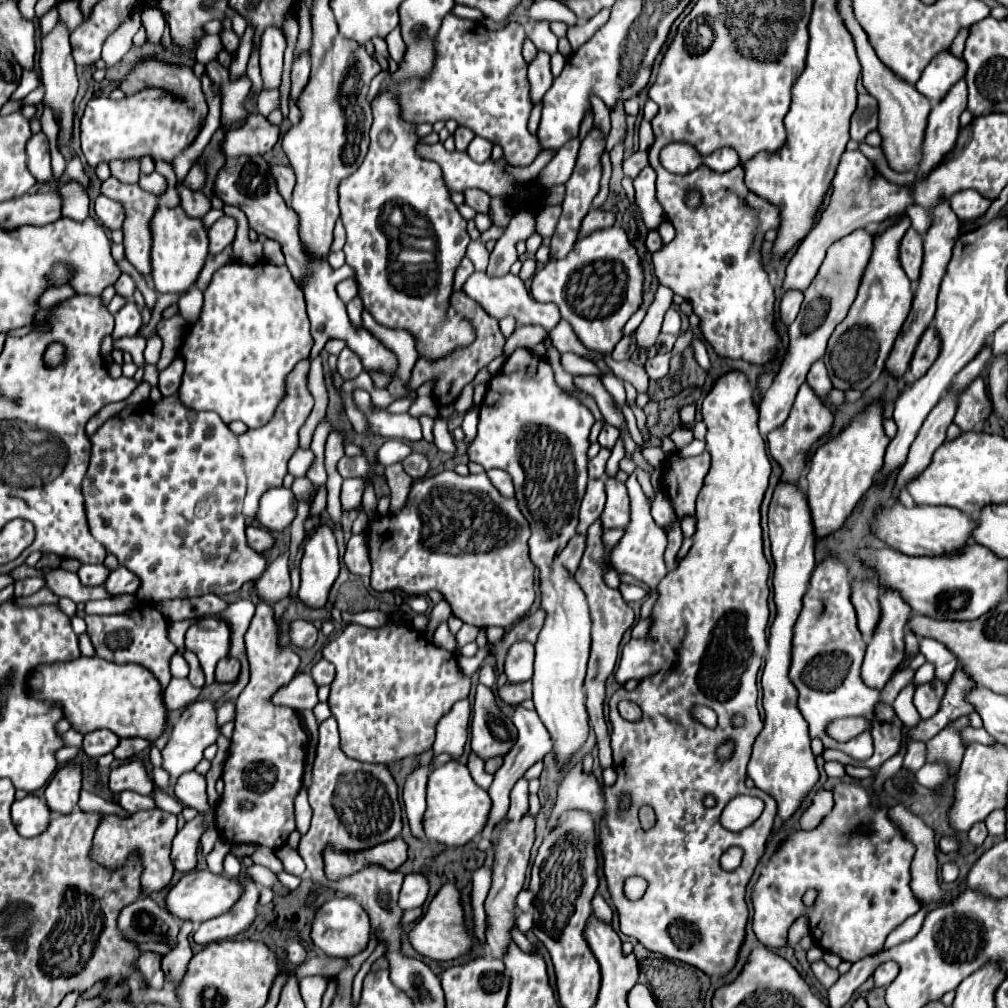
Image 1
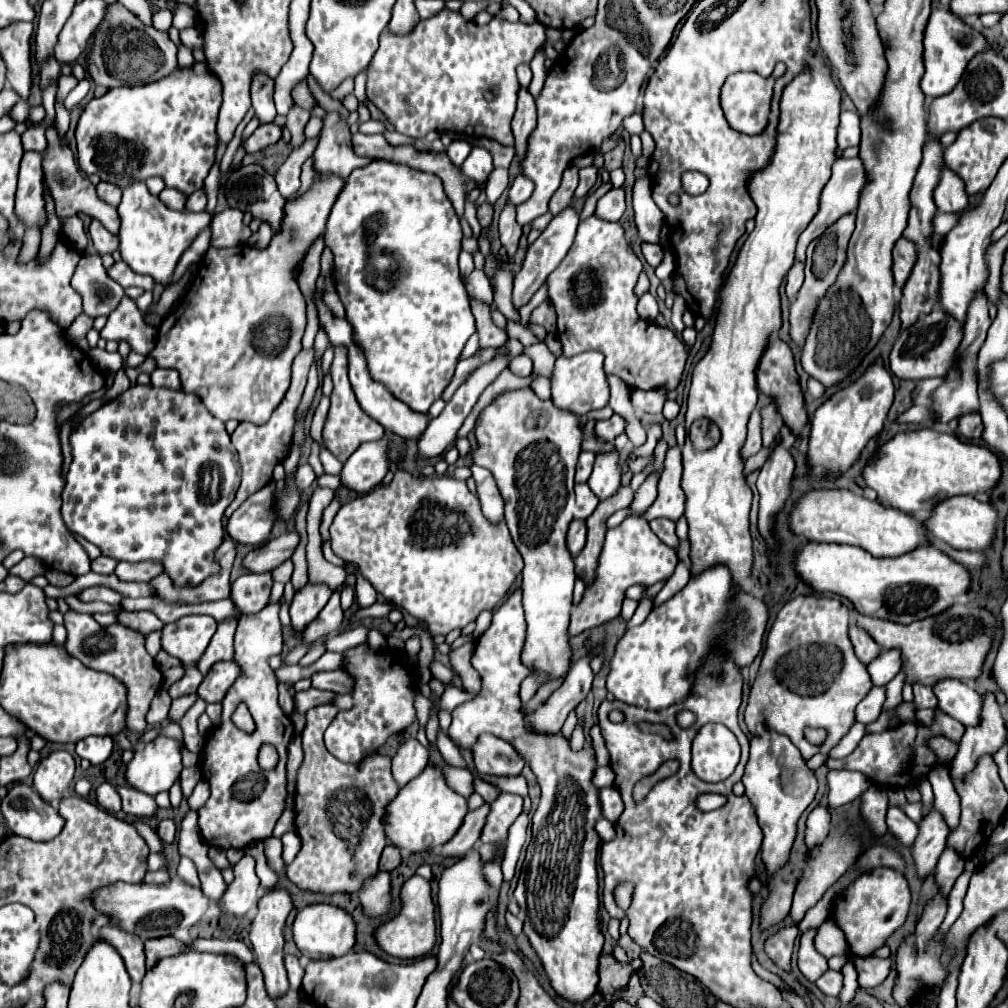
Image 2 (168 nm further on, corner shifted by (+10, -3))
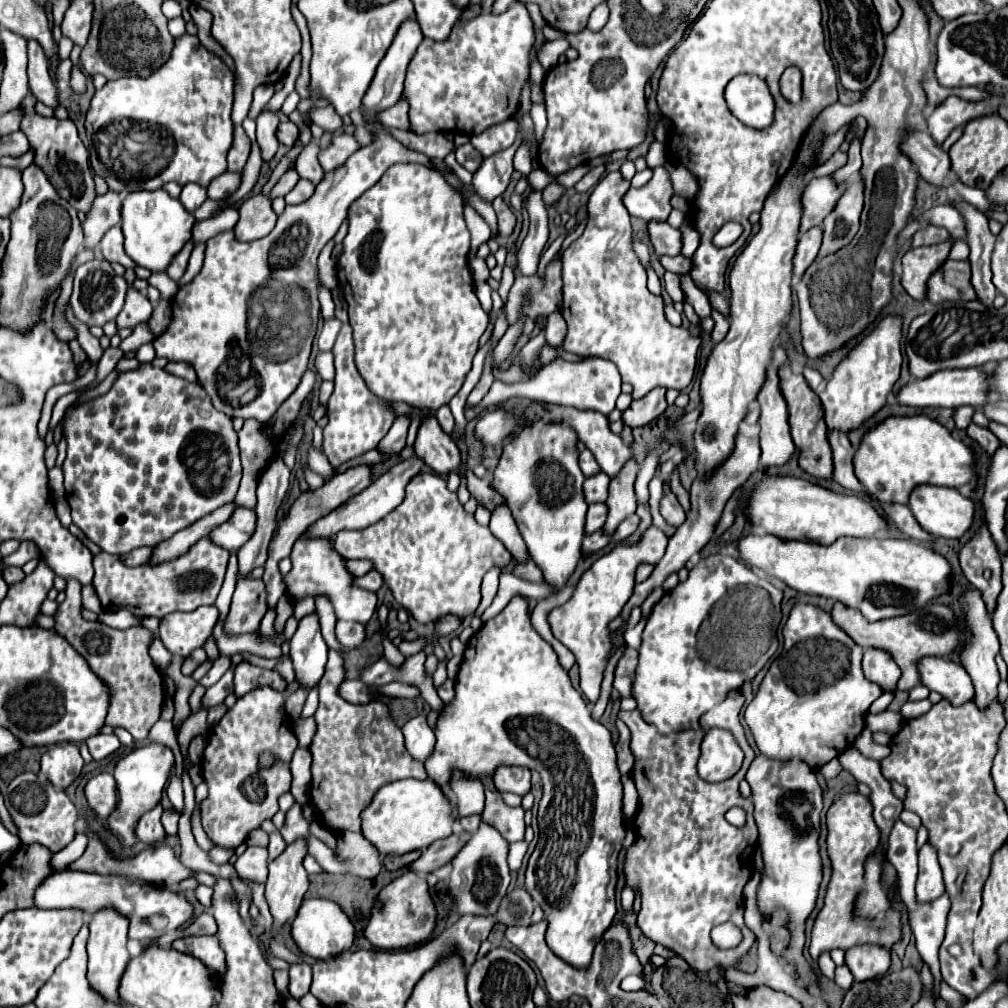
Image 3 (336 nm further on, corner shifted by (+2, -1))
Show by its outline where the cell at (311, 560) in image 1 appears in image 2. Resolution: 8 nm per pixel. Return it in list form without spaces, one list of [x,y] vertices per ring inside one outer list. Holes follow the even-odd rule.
[[[306,584],[304,588],[300,588],[300,592],[294,592],[294,598],[290,604],[292,626],[298,632],[302,632],[326,606],[330,596],[332,596],[332,590],[324,588],[324,584]]]

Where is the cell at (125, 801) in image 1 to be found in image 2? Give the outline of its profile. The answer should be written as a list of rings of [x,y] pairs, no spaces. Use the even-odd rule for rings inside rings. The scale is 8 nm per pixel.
[[[104,782],[102,786],[98,786],[98,788],[96,788],[96,796],[98,796],[98,804],[100,804],[106,812],[116,814],[116,812],[122,810],[122,800],[120,800],[120,796],[118,796],[118,792],[114,790],[112,784]]]

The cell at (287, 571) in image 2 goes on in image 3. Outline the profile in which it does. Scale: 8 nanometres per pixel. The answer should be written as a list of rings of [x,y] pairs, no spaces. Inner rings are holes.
[[[360,464],[360,466],[348,468],[348,470],[342,472],[342,474],[336,474],[336,476],[334,476],[330,482],[326,482],[322,488],[316,488],[316,492],[314,492],[314,490],[304,492],[304,494],[288,508],[288,512],[282,516],[282,520],[280,520],[280,524],[278,524],[278,532],[276,532],[276,536],[274,536],[272,542],[270,542],[268,558],[266,558],[266,562],[264,562],[262,579],[264,584],[266,584],[266,590],[268,590],[268,608],[276,608],[278,598],[286,592],[284,582],[282,582],[282,574],[280,574],[280,570],[278,570],[278,562],[280,562],[282,558],[290,556],[290,550],[292,550],[292,544],[296,542],[296,538],[298,538],[312,522],[316,522],[318,518],[330,514],[334,508],[338,508],[340,504],[344,504],[344,502],[350,500],[352,496],[360,494],[366,486],[370,486],[370,482],[372,482],[372,466]]]

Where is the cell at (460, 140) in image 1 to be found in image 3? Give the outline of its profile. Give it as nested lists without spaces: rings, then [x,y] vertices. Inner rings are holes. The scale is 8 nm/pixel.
[[[464,144],[464,146],[458,146],[456,148],[456,160],[458,160],[458,164],[462,164],[468,172],[476,172],[478,168],[480,168],[480,164],[482,164],[482,156],[474,150],[474,146],[472,144]]]

